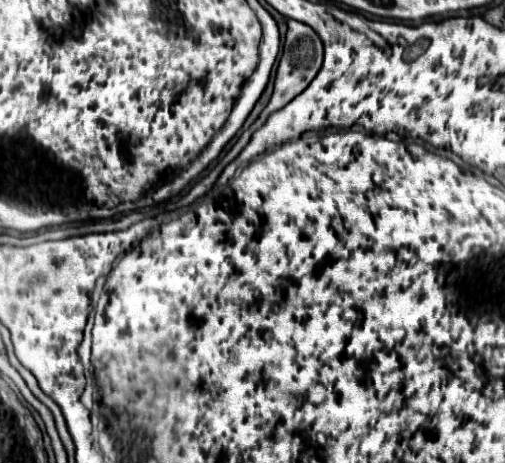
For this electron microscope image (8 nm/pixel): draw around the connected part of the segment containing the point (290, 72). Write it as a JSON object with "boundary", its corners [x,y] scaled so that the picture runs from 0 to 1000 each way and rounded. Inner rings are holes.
{"boundary":[[[570,45],[570,71],[566,71],[566,89],[562,89],[562,110],[558,110],[558,127],[550,136],[550,153],[547,153],[547,179],[543,179],[543,205],[535,214],[535,222],[527,227],[527,235],[515,244],[515,253],[503,261],[503,270],[495,274],[495,283],[511,279],[523,257],[550,240],[554,231],[570,227],[586,205],[594,205],[610,184],[614,175],[626,166],[626,158],[634,153],[638,145],[638,97],[634,97],[634,80],[618,67],[618,58],[594,50],[594,45]]]}

